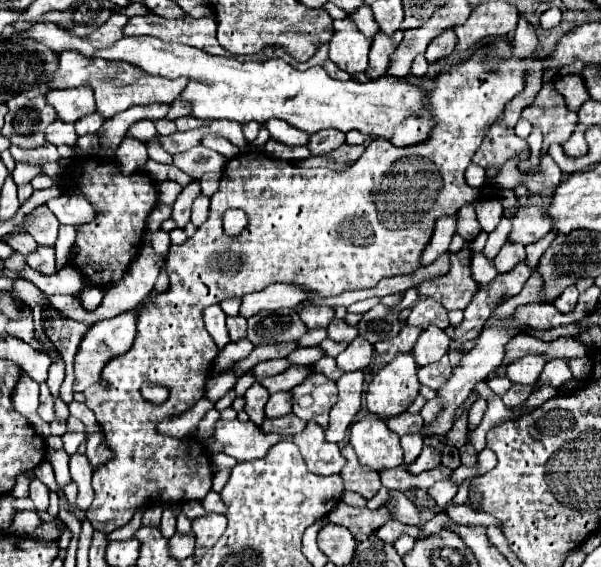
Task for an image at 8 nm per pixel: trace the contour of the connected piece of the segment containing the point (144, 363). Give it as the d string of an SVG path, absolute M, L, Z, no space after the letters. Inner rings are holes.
M494 39L490 45L476 49L470 59L432 77L424 109L432 115L434 127L426 141L410 147L394 147L388 139L372 139L364 155L344 171L302 169L288 161L274 159L268 153L262 155L252 151L230 159L222 173L218 191L210 197L210 215L206 223L200 225L194 237L190 237L184 245L172 245L168 251L166 272L170 277L170 287L164 293L140 303L142 311L138 313L138 333L132 349L126 355L112 359L106 365L106 371L102 371L100 381L84 391L86 405L96 413L106 445L114 455L92 475L94 501L86 517L94 529L110 533L126 525L134 511L144 503L150 503L156 495L158 503L182 503L192 499L202 501L212 489L214 469L202 445L196 439L178 441L156 433L156 423L160 419L180 415L204 397L204 383L212 361L218 355L218 347L202 321L204 307L220 303L228 297L244 297L246 293L258 291L258 287L264 289L276 281L294 283L320 295L340 295L344 291L374 287L384 277L412 275L420 267L420 257L432 237L436 219L442 215L456 215L464 203L476 201L480 195L478 189L464 181L464 171L480 147L486 131L502 115L506 103L524 91L526 69L534 61L538 61L536 51L524 59L514 57L514 45L506 39ZM416 153L430 153L430 159ZM230 207L242 209L248 215L248 227L242 235L234 237L234 243L230 243L222 231L222 215ZM222 251L242 255L242 271L238 271L238 275L230 275L230 271L222 271L222 267L218 267L218 255L222 255ZM146 383L162 385L170 391L164 405L152 405L140 395L140 387Z

